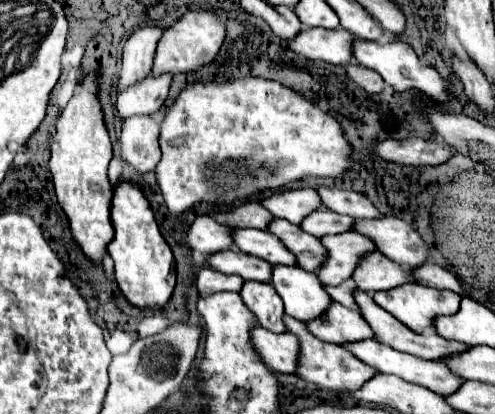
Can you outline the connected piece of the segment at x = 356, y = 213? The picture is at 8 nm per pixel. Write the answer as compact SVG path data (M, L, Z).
M318 187L320 201L326 209L350 215L354 219L374 219L380 215L380 211L360 193L356 191L344 191L336 187Z

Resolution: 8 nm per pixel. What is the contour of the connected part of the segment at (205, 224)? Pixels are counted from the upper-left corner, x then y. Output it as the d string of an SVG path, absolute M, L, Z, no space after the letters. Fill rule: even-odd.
M196 217L186 231L186 243L190 249L200 251L202 255L210 255L222 249L230 249L230 231L228 227L216 223L210 217Z

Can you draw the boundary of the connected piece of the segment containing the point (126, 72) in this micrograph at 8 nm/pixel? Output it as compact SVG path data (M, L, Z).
M144 27L130 35L130 39L124 45L122 69L118 77L118 93L122 93L134 83L140 83L150 73L156 43L160 37L162 31L156 27Z

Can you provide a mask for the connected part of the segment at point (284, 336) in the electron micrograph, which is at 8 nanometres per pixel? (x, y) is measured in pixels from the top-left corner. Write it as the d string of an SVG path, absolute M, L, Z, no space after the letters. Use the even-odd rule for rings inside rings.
M252 327L250 343L256 355L262 359L262 363L280 373L294 373L298 357L298 341L292 333L286 331L274 335L264 327Z

